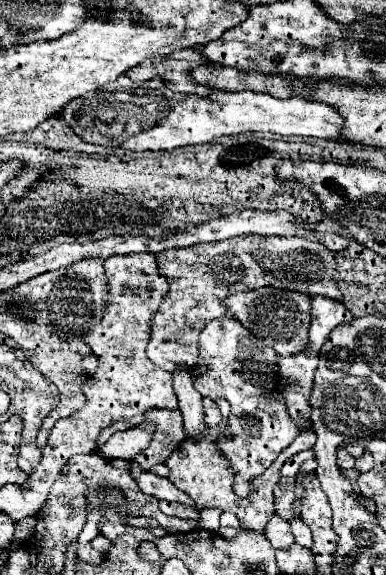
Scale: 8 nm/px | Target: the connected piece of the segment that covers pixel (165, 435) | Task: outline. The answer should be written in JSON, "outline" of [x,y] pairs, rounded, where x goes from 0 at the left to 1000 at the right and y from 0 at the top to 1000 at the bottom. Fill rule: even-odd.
{"outline":[[[396,710],[378,717],[370,734],[402,736],[402,762],[391,762],[391,776],[381,776],[381,783],[345,793],[345,803],[370,810],[370,817],[391,817],[402,807],[422,807],[479,765],[474,727],[464,713]]]}

